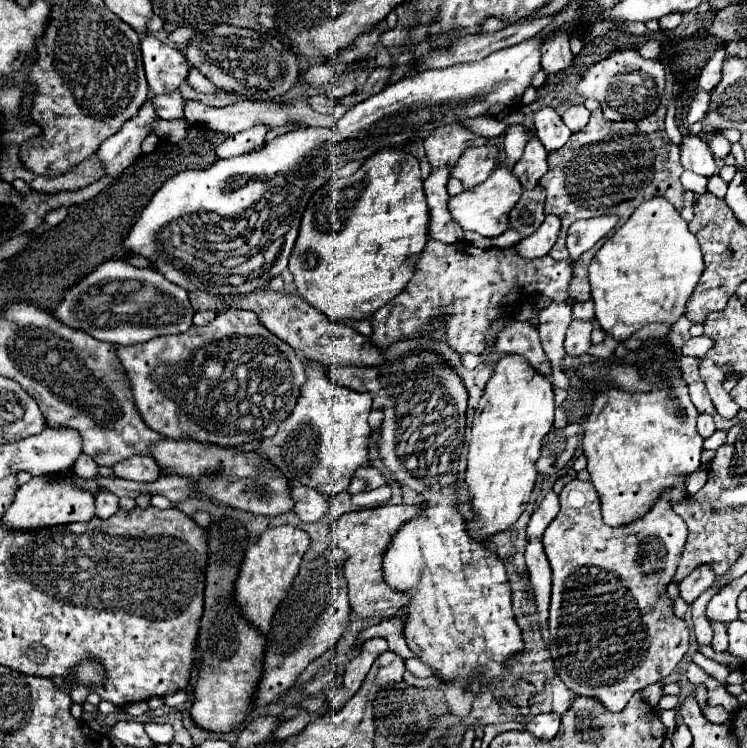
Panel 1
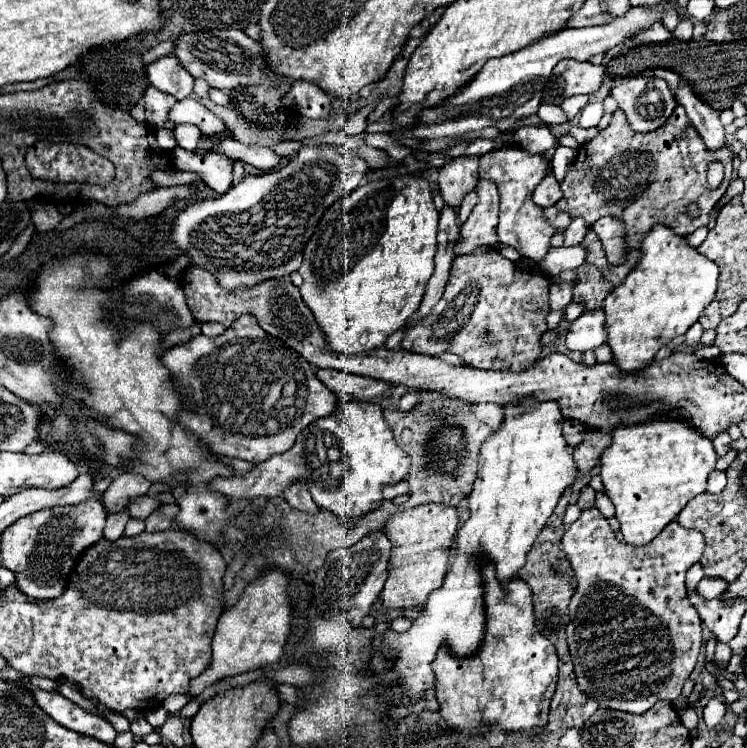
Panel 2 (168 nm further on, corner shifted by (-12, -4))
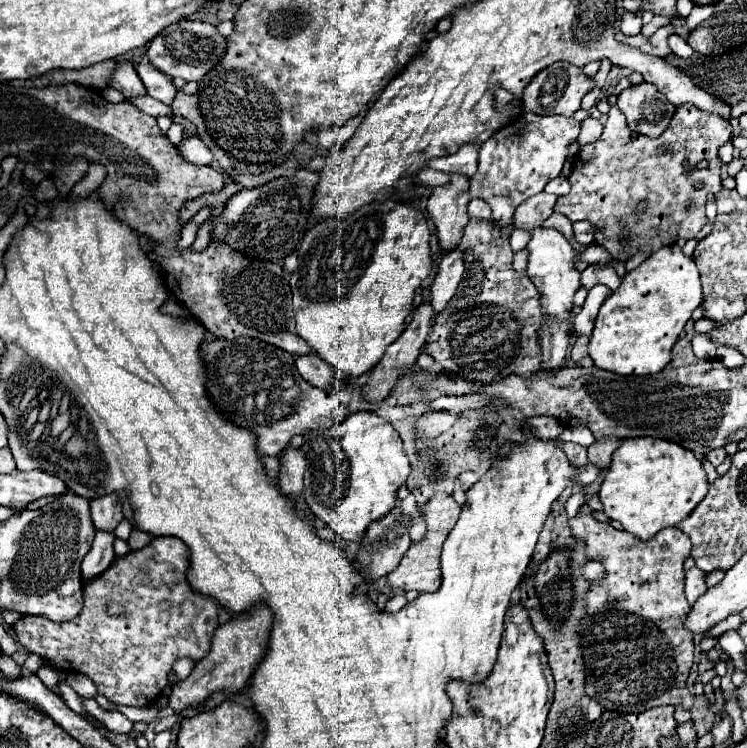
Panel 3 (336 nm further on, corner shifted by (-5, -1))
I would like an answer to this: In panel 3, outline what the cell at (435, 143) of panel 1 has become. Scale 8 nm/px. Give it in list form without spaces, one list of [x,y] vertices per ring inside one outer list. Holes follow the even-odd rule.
[[[451,174],[447,186],[437,186],[429,198],[427,212],[437,228],[441,252],[455,250],[463,238],[463,228],[469,222],[469,180],[463,174]]]

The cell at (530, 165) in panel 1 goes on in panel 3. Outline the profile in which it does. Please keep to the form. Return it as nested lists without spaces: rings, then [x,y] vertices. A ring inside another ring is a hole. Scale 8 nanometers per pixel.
[[[553,194],[531,196],[515,210],[513,224],[521,230],[533,230],[533,228],[541,226],[553,214],[555,202],[557,202],[557,196],[553,196]]]

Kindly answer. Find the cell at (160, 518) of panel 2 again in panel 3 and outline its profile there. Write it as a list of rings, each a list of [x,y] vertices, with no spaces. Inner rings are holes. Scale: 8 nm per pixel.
[[[133,530],[131,532],[131,538],[129,538],[131,550],[141,550],[141,546],[147,546],[149,542],[151,542],[151,536],[149,534],[143,534],[139,530]]]

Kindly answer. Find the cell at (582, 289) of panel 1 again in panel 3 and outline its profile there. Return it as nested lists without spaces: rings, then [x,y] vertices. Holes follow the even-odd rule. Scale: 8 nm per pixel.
[[[681,104],[677,106],[677,112],[671,120],[671,126],[659,136],[659,138],[647,138],[635,134],[627,122],[625,116],[617,106],[613,106],[607,114],[605,130],[601,138],[593,144],[587,144],[581,148],[581,152],[575,156],[573,162],[573,172],[569,176],[571,192],[563,198],[557,200],[555,212],[565,214],[571,222],[587,220],[595,228],[595,244],[607,248],[615,260],[629,260],[631,256],[639,252],[655,252],[661,246],[671,246],[679,238],[695,238],[695,234],[705,226],[705,196],[717,194],[721,186],[721,162],[717,158],[717,150],[721,144],[731,140],[731,124],[727,118],[719,114],[705,114],[703,110],[697,110],[697,106]],[[701,160],[709,162],[707,170],[699,170],[697,164]],[[703,180],[705,188],[695,190],[693,182]],[[647,200],[649,208],[643,214],[635,214],[635,206],[639,202]],[[629,234],[631,236],[631,246],[621,246],[621,236]]]

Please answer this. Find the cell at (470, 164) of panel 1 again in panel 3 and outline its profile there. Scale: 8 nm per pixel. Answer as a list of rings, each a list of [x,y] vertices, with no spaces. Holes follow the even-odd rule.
[[[459,248],[443,254],[443,260],[439,264],[439,274],[435,276],[435,282],[431,286],[433,316],[437,312],[441,312],[447,306],[447,302],[453,298],[453,294],[457,292],[457,286],[463,278],[463,272],[465,272],[463,252]]]

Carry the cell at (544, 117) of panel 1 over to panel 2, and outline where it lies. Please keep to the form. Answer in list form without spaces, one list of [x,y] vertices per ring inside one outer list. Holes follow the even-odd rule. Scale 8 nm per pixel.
[[[564,145],[556,147],[554,157],[552,157],[552,171],[554,171],[558,181],[564,179],[564,175],[570,169],[574,157],[576,157],[576,147],[564,147]]]

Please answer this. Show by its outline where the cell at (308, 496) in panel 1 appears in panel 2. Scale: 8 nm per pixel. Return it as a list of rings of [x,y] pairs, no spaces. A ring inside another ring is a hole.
[[[294,483],[292,489],[288,487],[288,489],[284,491],[284,499],[286,499],[294,509],[298,509],[298,511],[302,511],[302,513],[318,513],[318,511],[320,511],[320,507],[312,501],[310,491],[308,491],[308,487],[306,487],[304,483]]]

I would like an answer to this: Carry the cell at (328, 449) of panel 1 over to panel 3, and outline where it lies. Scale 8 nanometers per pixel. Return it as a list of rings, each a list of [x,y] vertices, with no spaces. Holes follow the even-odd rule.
[[[357,412],[345,418],[341,424],[329,430],[311,430],[303,436],[303,454],[307,456],[307,472],[305,472],[305,502],[309,510],[329,524],[343,540],[357,542],[365,536],[371,522],[381,520],[395,508],[397,502],[397,488],[405,484],[409,476],[409,460],[403,452],[401,438],[395,428],[377,416],[375,412]],[[341,448],[347,458],[341,458]]]

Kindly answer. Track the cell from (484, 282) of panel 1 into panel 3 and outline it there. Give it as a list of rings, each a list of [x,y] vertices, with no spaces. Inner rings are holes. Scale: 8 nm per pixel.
[[[493,218],[469,220],[465,226],[465,236],[459,244],[461,250],[465,250],[465,276],[453,300],[441,314],[437,314],[429,340],[423,346],[423,352],[433,356],[433,360],[437,360],[445,372],[463,376],[469,382],[495,382],[507,378],[509,374],[531,376],[541,370],[541,346],[537,342],[537,332],[541,328],[543,316],[539,292],[527,276],[521,276],[513,270],[513,250],[509,246],[509,236],[511,230],[505,230]],[[493,228],[501,228],[501,236],[493,236]]]

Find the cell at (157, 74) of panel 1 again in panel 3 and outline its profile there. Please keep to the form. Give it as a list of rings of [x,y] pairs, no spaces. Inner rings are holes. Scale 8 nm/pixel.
[[[147,60],[141,62],[139,68],[135,66],[135,70],[137,70],[137,74],[139,74],[139,78],[141,78],[141,82],[143,82],[143,86],[145,86],[147,94],[151,98],[155,98],[159,102],[165,102],[165,104],[173,102],[173,98],[177,94],[177,88],[173,86],[169,76],[165,76],[157,68],[153,68]]]

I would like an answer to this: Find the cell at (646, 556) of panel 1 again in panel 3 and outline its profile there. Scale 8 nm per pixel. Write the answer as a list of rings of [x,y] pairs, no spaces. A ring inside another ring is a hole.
[[[589,504],[581,506],[577,516],[569,520],[569,526],[573,536],[585,542],[589,558],[601,562],[607,570],[607,578],[591,582],[591,592],[587,594],[587,618],[581,624],[587,696],[597,700],[605,710],[617,712],[641,712],[667,704],[691,710],[693,696],[687,690],[687,676],[693,666],[695,646],[693,634],[683,626],[691,610],[691,604],[685,598],[683,570],[683,562],[691,552],[689,536],[679,528],[663,528],[655,538],[645,542],[625,530],[615,530],[611,524],[597,522]]]

